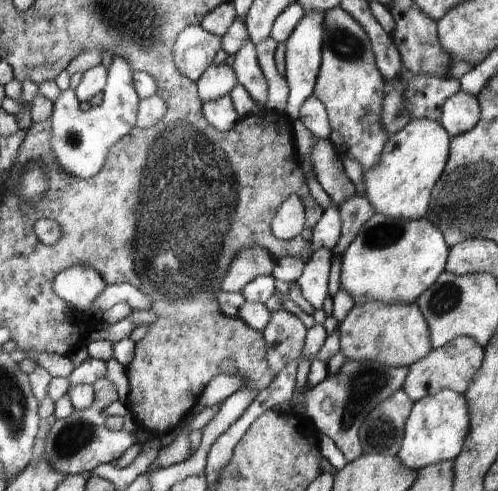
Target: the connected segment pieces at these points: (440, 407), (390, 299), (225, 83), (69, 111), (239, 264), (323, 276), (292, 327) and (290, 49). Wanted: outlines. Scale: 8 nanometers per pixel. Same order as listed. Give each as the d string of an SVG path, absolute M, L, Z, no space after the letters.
M439 390L436 394L425 396L414 403L404 426L404 438L397 457L406 468L415 471L434 466L438 462L454 460L462 452L468 432L470 416L464 395L453 390Z
M374 213L341 256L341 289L346 290L356 304L366 304L370 301L384 304L412 304L446 270L450 249L444 242L442 232L430 220L426 220L426 217L420 220L404 220Z
M212 62L198 79L198 94L202 102L212 102L229 94L236 84L238 84L238 76L232 66L227 65L226 62L222 64Z
M116 56L116 60L113 60L109 70L109 83L104 92L103 103L87 112L82 110L82 104L75 89L70 88L70 90L62 92L62 96L54 104L54 114L50 117L50 120L54 122L54 126L52 126L52 146L54 146L55 158L58 158L60 168L64 172L68 172L72 176L78 176L82 180L97 177L106 166L110 150L137 127L142 98L136 90L134 74L137 74L137 72L134 72L134 66L130 64L130 60L122 58L122 56Z
M246 246L230 262L221 290L226 293L240 293L242 288L260 275L272 275L276 260L266 248Z
M329 248L315 250L296 281L301 288L304 300L310 303L311 311L321 309L328 294L331 260L332 254Z
M286 309L271 313L270 322L262 330L262 334L266 344L268 366L275 377L282 368L286 368L288 360L300 361L308 329L296 315Z
M312 10L304 13L298 26L285 42L285 79L289 88L286 108L283 110L293 121L299 118L302 104L310 98L315 88L315 82L322 62L322 38L324 36L324 13Z

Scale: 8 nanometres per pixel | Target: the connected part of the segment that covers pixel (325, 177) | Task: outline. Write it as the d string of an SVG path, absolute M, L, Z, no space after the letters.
M323 139L316 140L314 144L316 146L312 148L312 162L316 170L316 179L334 203L339 205L346 202L357 191L350 178L343 173L339 153L331 149Z

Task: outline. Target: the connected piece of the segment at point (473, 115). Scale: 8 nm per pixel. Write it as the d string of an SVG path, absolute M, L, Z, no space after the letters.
M460 90L444 102L439 121L452 138L472 130L480 117L481 108L477 97Z

